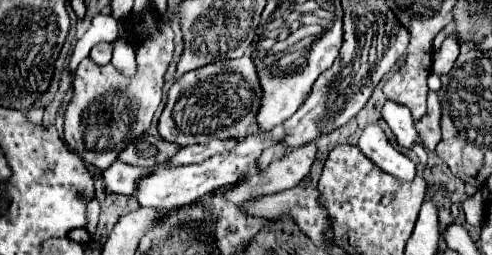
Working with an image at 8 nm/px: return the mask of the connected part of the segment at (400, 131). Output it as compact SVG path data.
M386 101L384 109L382 109L382 115L384 115L386 123L390 125L392 133L396 135L400 147L412 149L416 143L420 143L416 127L414 127L414 119L412 119L408 107L392 103L392 101Z

